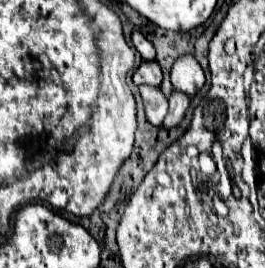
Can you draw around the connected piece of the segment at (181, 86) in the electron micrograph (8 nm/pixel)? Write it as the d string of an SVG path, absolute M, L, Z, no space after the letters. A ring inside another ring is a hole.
M190 55L190 57L180 57L174 63L174 69L170 73L172 77L172 87L174 91L186 93L190 99L204 87L204 71L200 63Z

